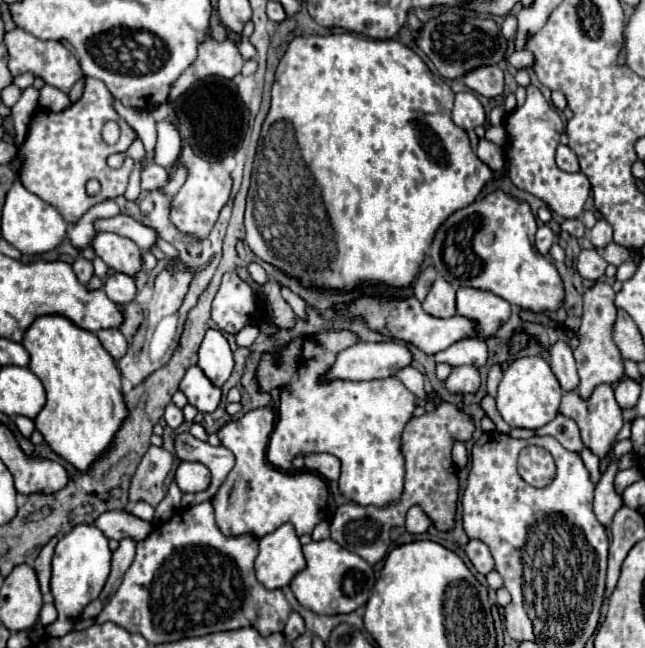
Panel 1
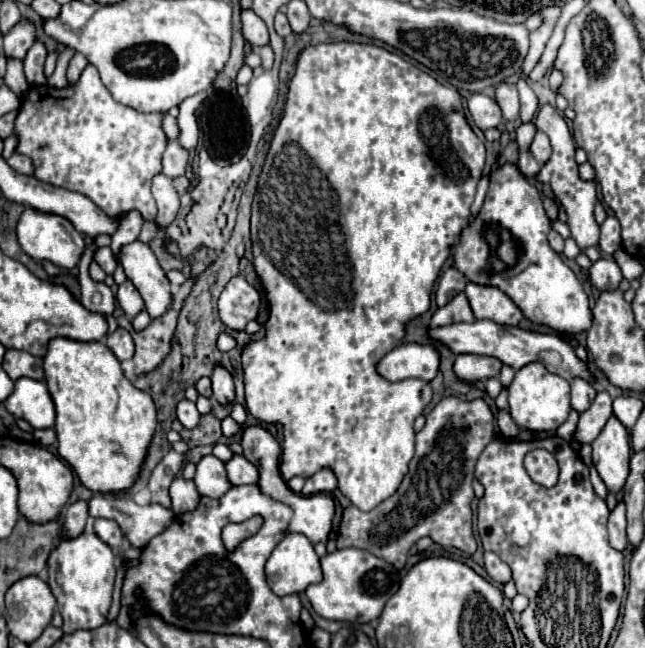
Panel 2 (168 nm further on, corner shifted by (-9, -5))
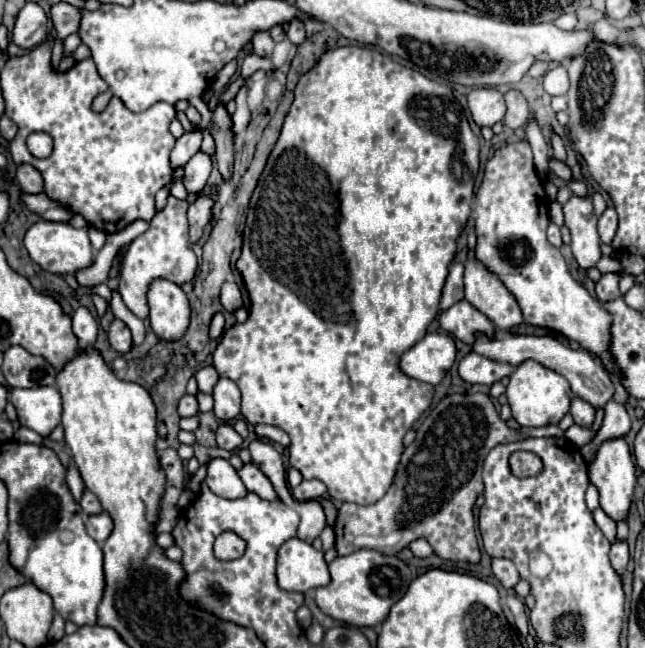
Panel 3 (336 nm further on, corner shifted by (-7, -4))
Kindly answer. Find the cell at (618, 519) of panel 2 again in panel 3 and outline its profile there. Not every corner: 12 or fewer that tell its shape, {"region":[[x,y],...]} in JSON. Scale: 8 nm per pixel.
{"region":[[612,544],[612,568],[624,576],[628,566],[628,544]]}

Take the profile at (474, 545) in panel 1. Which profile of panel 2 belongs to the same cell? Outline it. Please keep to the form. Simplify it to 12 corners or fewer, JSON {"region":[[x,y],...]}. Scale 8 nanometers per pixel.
{"region":[[484,553],[484,569],[498,583],[512,579],[496,553]]}

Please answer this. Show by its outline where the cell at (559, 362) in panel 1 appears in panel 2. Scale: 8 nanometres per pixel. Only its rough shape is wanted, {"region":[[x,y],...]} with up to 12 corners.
{"region":[[574,377],[570,381],[572,407],[578,413],[590,407],[596,397],[588,381]]}

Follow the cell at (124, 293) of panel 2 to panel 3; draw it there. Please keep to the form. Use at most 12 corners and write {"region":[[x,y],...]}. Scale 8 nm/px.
{"region":[[170,196],[128,248],[120,296],[142,320],[154,280],[196,276],[188,202]]}

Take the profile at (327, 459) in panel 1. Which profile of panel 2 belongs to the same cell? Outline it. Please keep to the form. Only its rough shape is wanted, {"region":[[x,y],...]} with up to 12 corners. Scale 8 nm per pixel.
{"region":[[320,469],[306,479],[304,495],[332,493],[338,479],[332,469]]}

